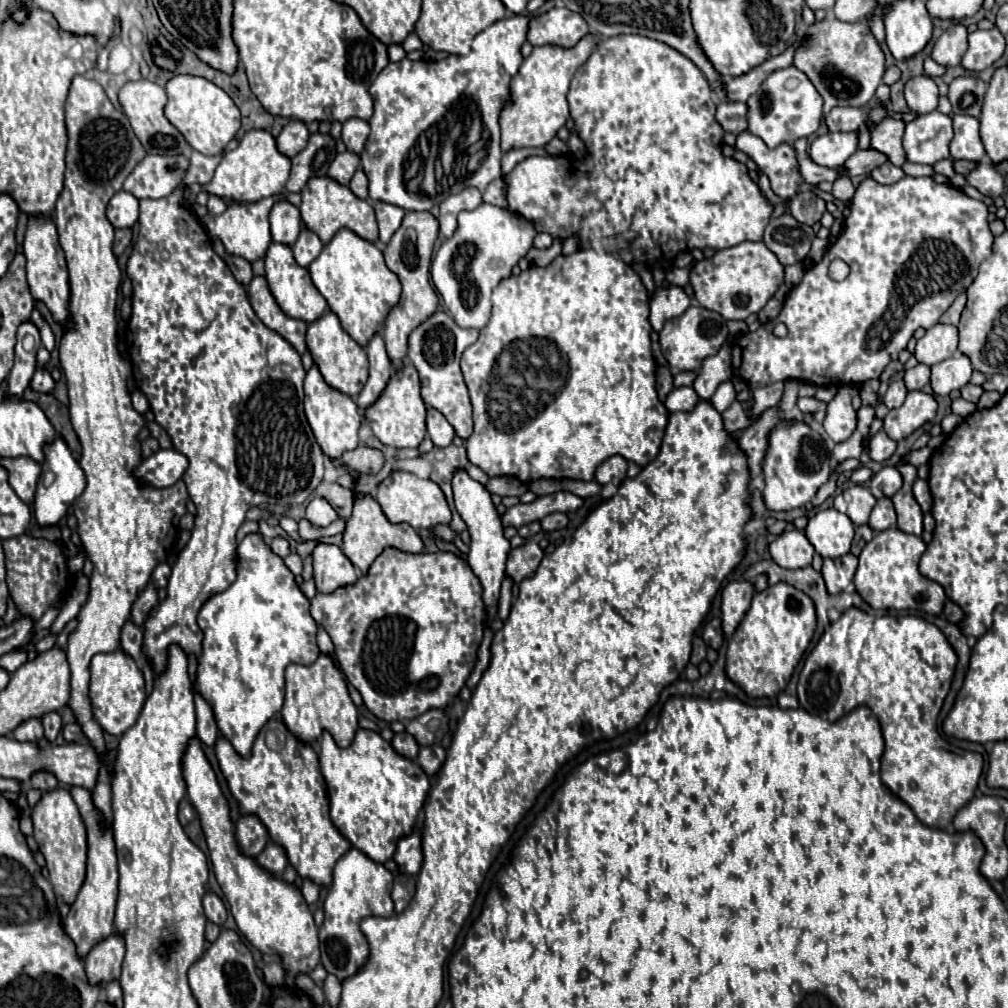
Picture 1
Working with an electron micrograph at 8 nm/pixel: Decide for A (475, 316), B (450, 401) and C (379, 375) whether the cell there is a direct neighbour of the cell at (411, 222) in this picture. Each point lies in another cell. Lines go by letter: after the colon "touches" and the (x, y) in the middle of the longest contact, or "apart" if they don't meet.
A: touches (431, 281)
B: touches (414, 329)
C: touches (386, 353)

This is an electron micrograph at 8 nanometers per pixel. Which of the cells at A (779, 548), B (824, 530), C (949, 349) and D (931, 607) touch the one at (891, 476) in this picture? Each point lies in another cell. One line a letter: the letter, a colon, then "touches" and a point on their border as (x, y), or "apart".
A: apart
B: apart
C: apart
D: apart

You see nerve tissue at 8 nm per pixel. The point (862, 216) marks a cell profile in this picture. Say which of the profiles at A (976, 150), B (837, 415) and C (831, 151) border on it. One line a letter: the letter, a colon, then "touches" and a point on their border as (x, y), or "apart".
A: apart
B: touches (849, 384)
C: apart

